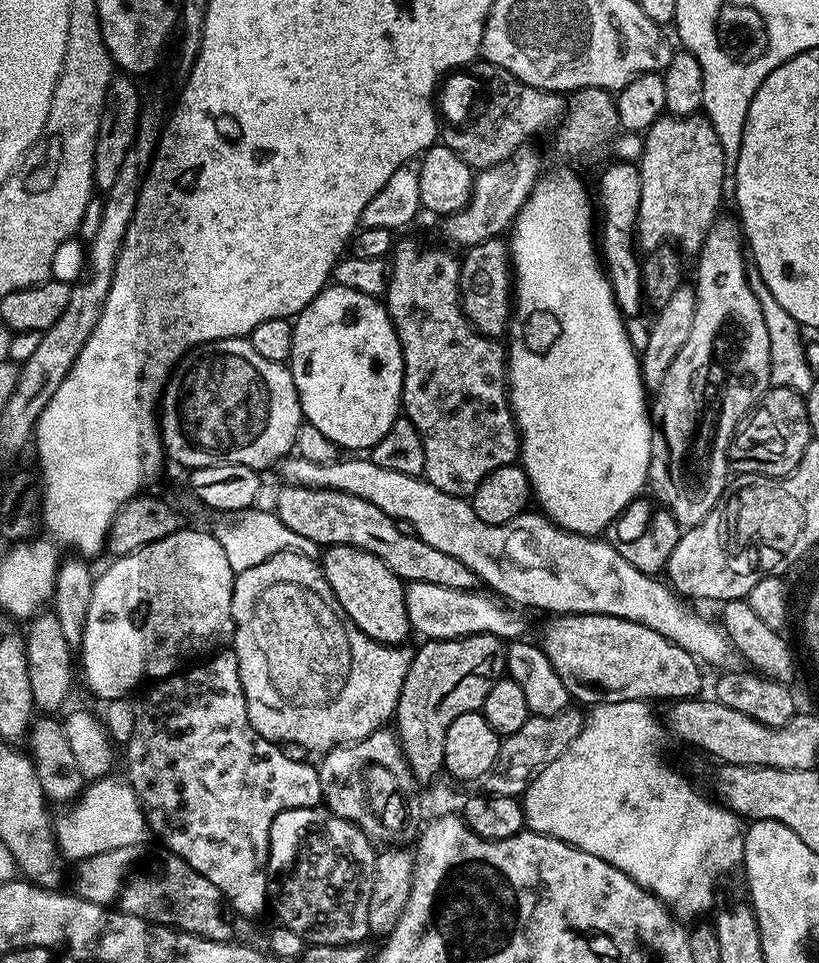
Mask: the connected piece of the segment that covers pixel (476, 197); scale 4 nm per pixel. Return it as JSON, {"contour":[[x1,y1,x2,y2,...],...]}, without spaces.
{"contour":[[527,144,519,147,510,158,481,169,473,177,468,205,441,221,443,232,452,243,469,248,478,242,497,239,511,227,541,175,538,154,533,146]]}

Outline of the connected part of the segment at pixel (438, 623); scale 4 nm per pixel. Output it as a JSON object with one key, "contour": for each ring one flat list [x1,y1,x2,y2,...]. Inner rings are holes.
{"contour":[[414,582,408,584,404,590,406,600,406,614,411,631,420,635,424,640,449,640,450,638,462,638,463,636,473,636,474,634,490,634,499,636,505,642,519,640,525,635,524,620,507,603,501,602,495,595,484,590,450,590,446,586,434,586,434,582]]}

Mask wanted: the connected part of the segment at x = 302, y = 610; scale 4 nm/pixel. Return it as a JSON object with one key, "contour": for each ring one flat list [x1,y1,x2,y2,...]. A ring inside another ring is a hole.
{"contour":[[284,551,266,558,248,570,236,573,234,590,232,591,232,626,233,633,230,637,231,647,238,658,238,674,242,678,242,690,246,698,246,706,254,708,256,692,250,692,250,646,248,644,270,644,272,636,280,636,286,644,294,644,294,652,302,664,306,664,308,672,316,674,316,694,320,694,320,754,329,748,336,748,339,744,352,744,355,740,366,738,377,730,385,727,395,717,398,698,402,694,402,682,406,682,406,674,410,670,413,649,408,646,393,646,379,644,371,640,348,615,342,610,338,598,334,598,334,590,330,590,330,582,326,582,323,567,315,559,304,557,300,552]]}

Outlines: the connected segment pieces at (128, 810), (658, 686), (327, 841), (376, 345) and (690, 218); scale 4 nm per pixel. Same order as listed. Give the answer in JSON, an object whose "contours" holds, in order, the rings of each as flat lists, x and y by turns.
{"contours":[[[112,779,91,781,75,805,76,812,55,817,56,844,65,861,79,862,94,854,106,854,106,850,118,850,118,846,134,846,145,839,146,817,140,799,127,779]],[[556,614,544,628,542,647,550,666,562,678,569,697,581,705,646,700,671,702,701,695,701,665,682,646,670,642,658,630,610,614]],[[327,806,314,808,291,808,282,810,274,818,270,826,270,850,268,851,268,895,270,897,270,908,281,925,288,927,298,934,308,944,358,944,369,939,368,919,370,918,370,890,374,890,374,870,376,869,377,849,373,841,369,840,367,834,358,826,354,826,346,818,338,818]],[[332,282,295,317,292,333,294,346,290,367,305,421,314,425,337,449,371,450,401,415,404,395,404,359,387,307,377,297,362,290]],[[703,114,660,116,643,133,638,163,642,178,642,198,636,219,639,247,651,250,659,244,671,244,684,254,699,253,718,216,726,165,724,147,718,142,718,134,714,134,708,117]]]}

